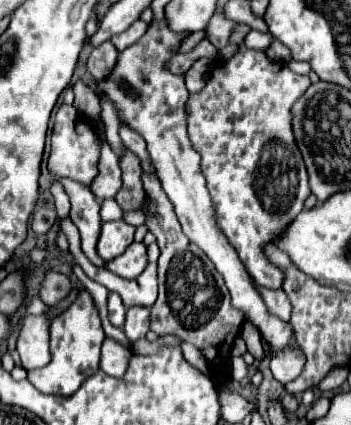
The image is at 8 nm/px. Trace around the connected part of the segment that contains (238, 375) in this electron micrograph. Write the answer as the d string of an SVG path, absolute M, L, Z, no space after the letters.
M232 357L229 372L233 381L240 381L248 375L248 365L242 357Z

